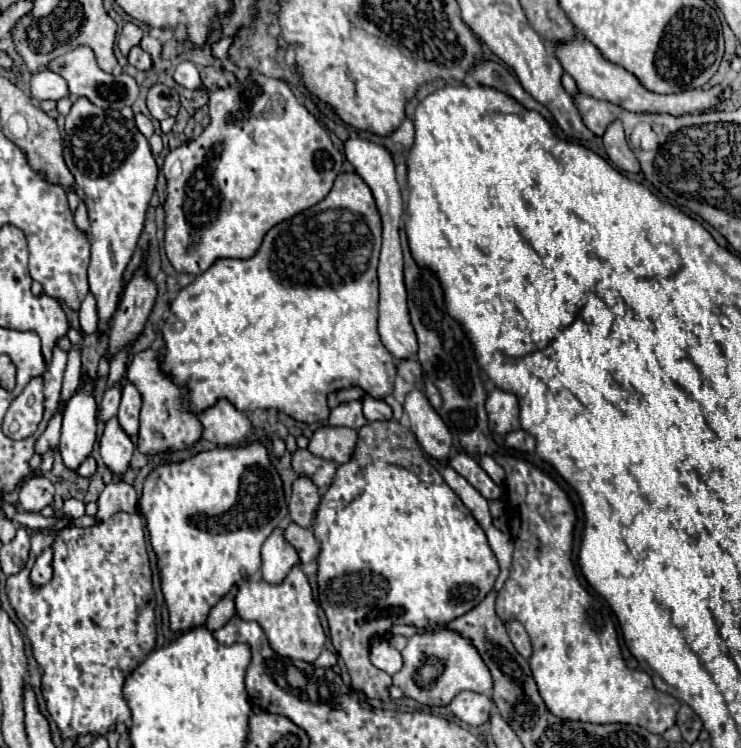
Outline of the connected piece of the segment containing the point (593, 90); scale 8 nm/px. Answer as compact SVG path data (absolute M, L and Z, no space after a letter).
M577 35L575 39L567 41L567 43L557 43L555 45L555 55L561 61L563 69L575 79L577 89L583 95L595 97L595 99L603 99L609 103L617 103L621 107L625 107L627 111L649 111L649 113L671 113L671 115L687 115L687 113L697 113L697 111L707 111L713 109L719 103L719 97L723 93L723 87L711 87L711 89L697 89L697 91L681 91L677 95L659 95L653 91L647 91L645 87L641 87L641 83L637 81L635 75L627 73L623 67L603 59L603 55L599 53L599 49L583 39L581 35Z

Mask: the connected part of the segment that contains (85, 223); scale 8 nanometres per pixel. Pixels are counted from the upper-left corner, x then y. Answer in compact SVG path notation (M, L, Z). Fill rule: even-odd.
M81 201L77 211L75 211L75 223L81 231L87 231L89 229L89 217L87 217L87 209L85 209L85 203Z

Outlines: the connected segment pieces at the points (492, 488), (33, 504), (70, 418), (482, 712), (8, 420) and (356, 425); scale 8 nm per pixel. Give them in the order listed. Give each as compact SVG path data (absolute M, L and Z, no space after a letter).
M457 453L457 455L449 461L449 465L451 465L461 477L465 477L487 501L501 497L501 487L497 487L497 485L491 481L491 477L479 467L479 463L477 463L471 455L467 455L467 453Z
M31 475L25 477L19 489L19 503L25 511L39 513L45 505L51 505L55 487L53 483L43 475Z
M91 379L81 391L77 391L63 413L63 429L59 453L63 465L69 471L77 471L79 465L91 455L97 439L97 403L93 395Z
M473 691L457 693L449 703L449 709L453 711L453 715L467 725L483 725L485 721L489 721L491 707L493 707L491 697L483 693L473 693Z
M33 377L23 393L13 399L3 421L3 433L11 439L33 435L43 417L43 379Z
M347 401L337 405L335 409L331 409L329 415L329 425L333 427L353 427L353 429L361 429L365 425L365 417L361 411L361 401Z

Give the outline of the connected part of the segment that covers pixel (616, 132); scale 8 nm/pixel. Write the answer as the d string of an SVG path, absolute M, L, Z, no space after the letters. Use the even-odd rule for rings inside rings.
M615 119L607 131L603 133L601 137L603 141L603 147L607 151L607 157L623 171L627 173L637 173L639 171L639 161L635 159L633 151L629 149L627 145L627 139L625 139L625 133L623 133L623 125L619 119Z

